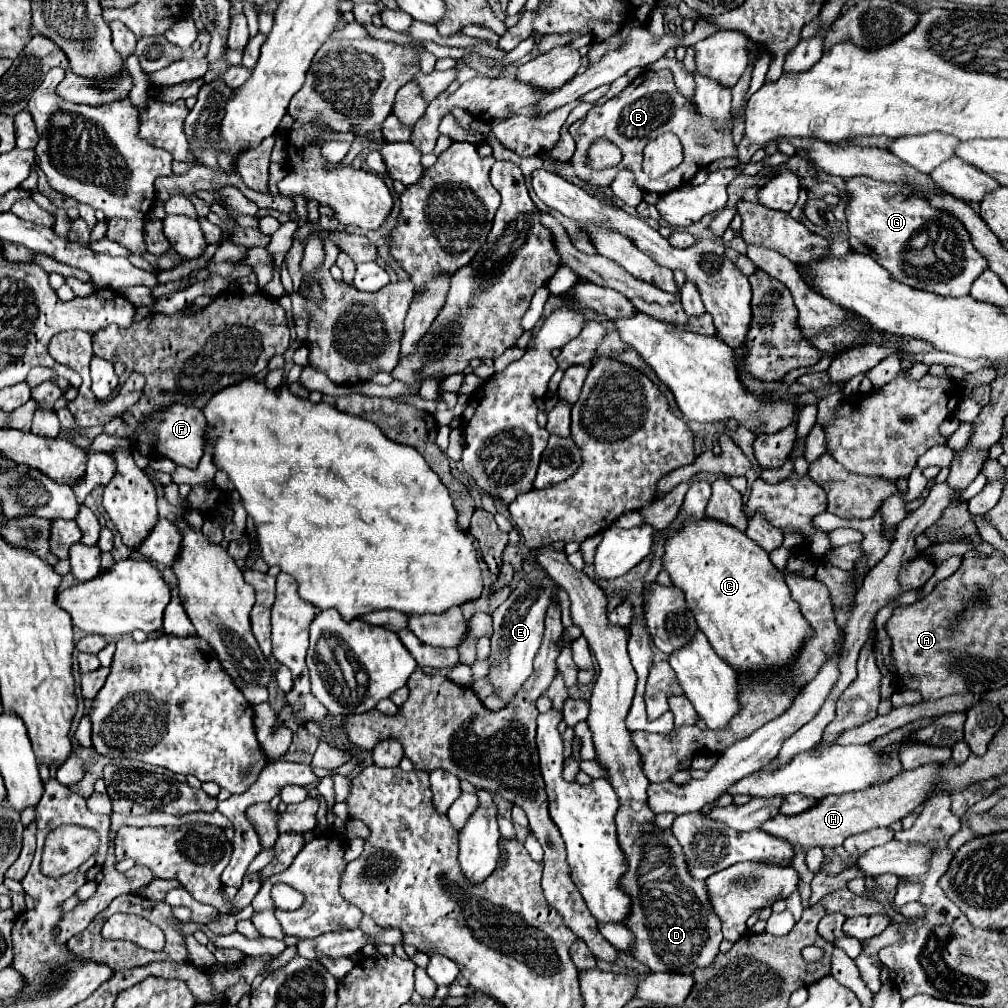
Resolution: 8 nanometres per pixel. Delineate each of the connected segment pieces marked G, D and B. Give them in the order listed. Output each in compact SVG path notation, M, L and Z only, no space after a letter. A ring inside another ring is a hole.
M854 177L846 179L846 195L846 221L852 251L868 251L890 271L892 279L914 289L962 297L970 293L976 277L988 269L986 257L974 249L966 227L952 213L934 209L926 199L914 195L910 187L882 183L870 177ZM922 235L928 237L924 245Z
M542 547L538 549L538 563L558 585L568 591L572 601L572 619L582 629L582 635L588 639L600 667L598 679L592 689L590 715L586 723L594 733L598 761L608 769L608 781L620 797L616 827L620 847L628 859L628 871L622 879L622 887L632 899L632 913L626 921L626 927L636 935L632 957L644 963L650 971L688 975L696 967L708 967L714 961L724 937L720 931L720 919L710 907L704 881L696 881L690 877L680 843L670 829L660 831L654 829L654 825L650 823L654 819L654 813L650 811L646 801L646 789L650 781L642 773L638 749L632 745L630 733L624 725L636 685L636 673L630 665L626 651L628 631L626 627L612 625L608 621L605 593L594 581L590 581L584 571L574 571L574 567L566 559L566 553Z
M662 69L662 71L646 71L642 75L638 75L618 97L610 99L608 103L600 105L600 107L592 107L586 117L582 119L582 125L578 127L578 137L576 141L576 153L572 155L570 163L574 167L574 175L580 179L582 185L588 187L602 187L608 189L610 183L616 179L618 171L622 169L630 169L634 173L634 181L642 191L652 191L658 195L664 195L668 191L674 191L682 185L688 185L688 181L706 165L710 165L712 161L720 159L720 157L736 157L736 145L732 143L732 135L726 133L718 133L714 131L712 123L708 119L704 119L700 113L692 111L692 105L678 93L676 85L674 85L674 77L672 71ZM672 131L674 135L680 137L682 145L684 145L684 161L672 169L668 175L662 175L658 179L646 177L640 169L642 165L642 147L650 141L656 139L658 135ZM598 137L606 137L610 139L614 145L620 147L622 151L622 161L612 167L612 169L604 169L604 171L592 171L586 167L586 157L588 157L588 147L594 139ZM702 141L710 141L708 145L704 145Z

